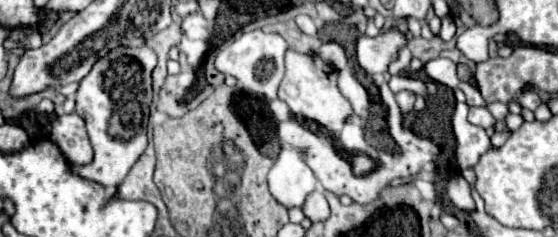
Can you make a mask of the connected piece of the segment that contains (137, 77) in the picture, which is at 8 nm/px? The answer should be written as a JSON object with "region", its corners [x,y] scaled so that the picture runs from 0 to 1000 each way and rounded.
{"region":[[[208,198],[168,266],[168,300],[143,342],[136,384],[136,477],[154,511],[158,578],[168,620],[168,679],[161,696],[129,696],[143,747],[183,772],[204,797],[222,764],[229,713],[247,679],[262,629],[262,519],[272,435],[272,291],[280,283],[280,224],[265,198]]]}

